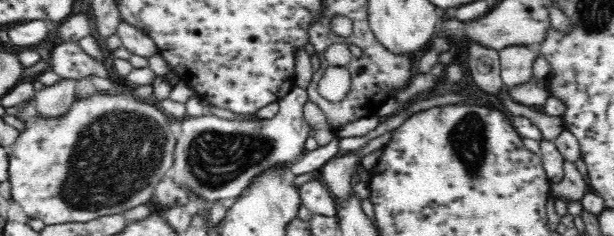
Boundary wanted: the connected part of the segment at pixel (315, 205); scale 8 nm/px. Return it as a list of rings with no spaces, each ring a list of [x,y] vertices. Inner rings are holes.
[[[312,179],[298,186],[298,189],[300,189],[300,197],[302,197],[302,204],[306,210],[311,210],[316,215],[337,218],[337,199],[322,182]]]

